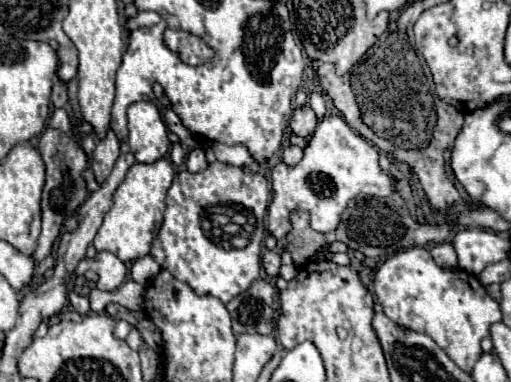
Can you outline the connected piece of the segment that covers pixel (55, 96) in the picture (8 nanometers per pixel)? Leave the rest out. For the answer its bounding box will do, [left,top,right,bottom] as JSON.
[52,81,68,109]

